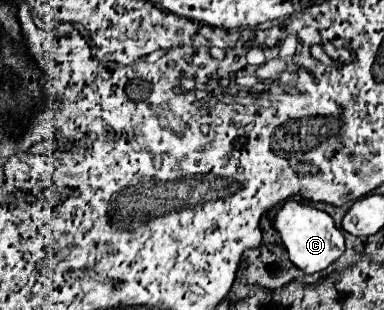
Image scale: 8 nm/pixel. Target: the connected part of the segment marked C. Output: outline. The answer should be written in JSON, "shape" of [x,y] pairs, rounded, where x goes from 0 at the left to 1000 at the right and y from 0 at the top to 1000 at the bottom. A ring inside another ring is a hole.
{"shape":[[[745,648],[714,706],[714,732],[734,765],[734,784],[755,823],[755,842],[792,881],[823,881],[823,874],[849,868],[901,803],[896,797],[896,745],[870,726],[870,706],[854,687],[823,674],[802,655]]]}

